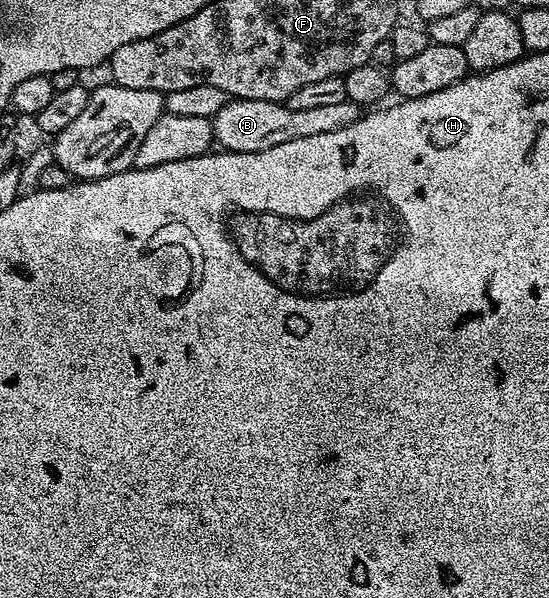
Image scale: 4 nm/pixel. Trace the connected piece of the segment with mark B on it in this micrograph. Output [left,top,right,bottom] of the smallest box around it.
[211,99,361,153]

